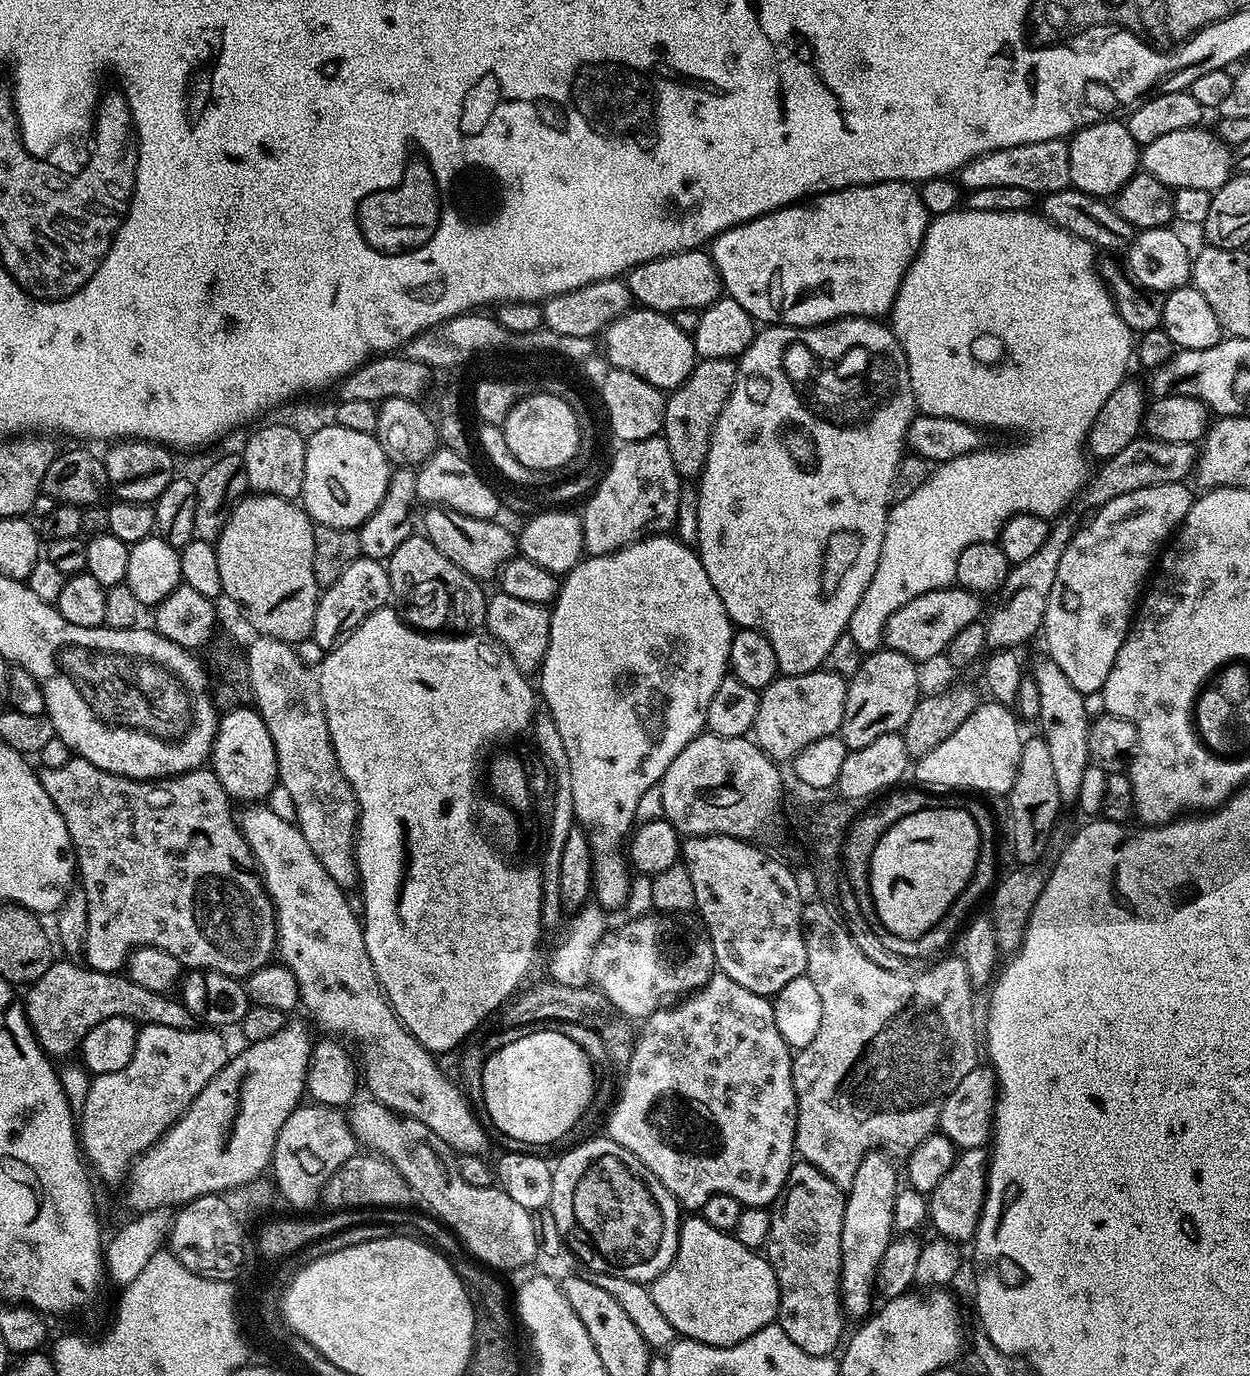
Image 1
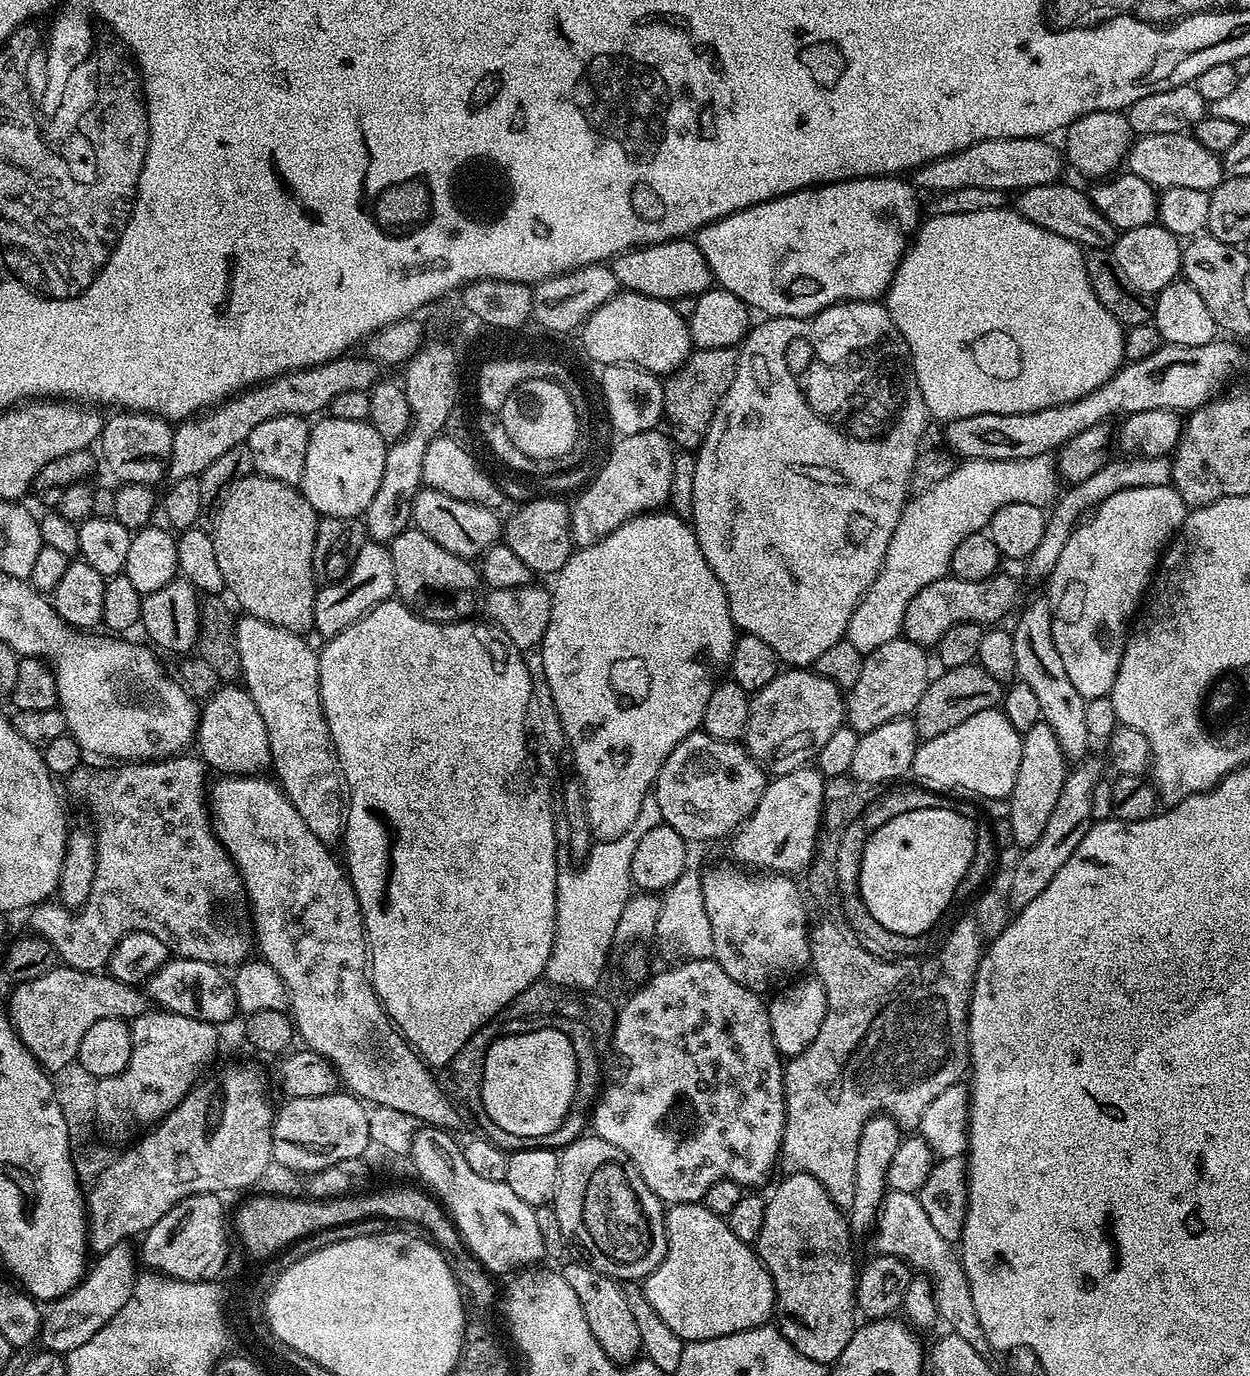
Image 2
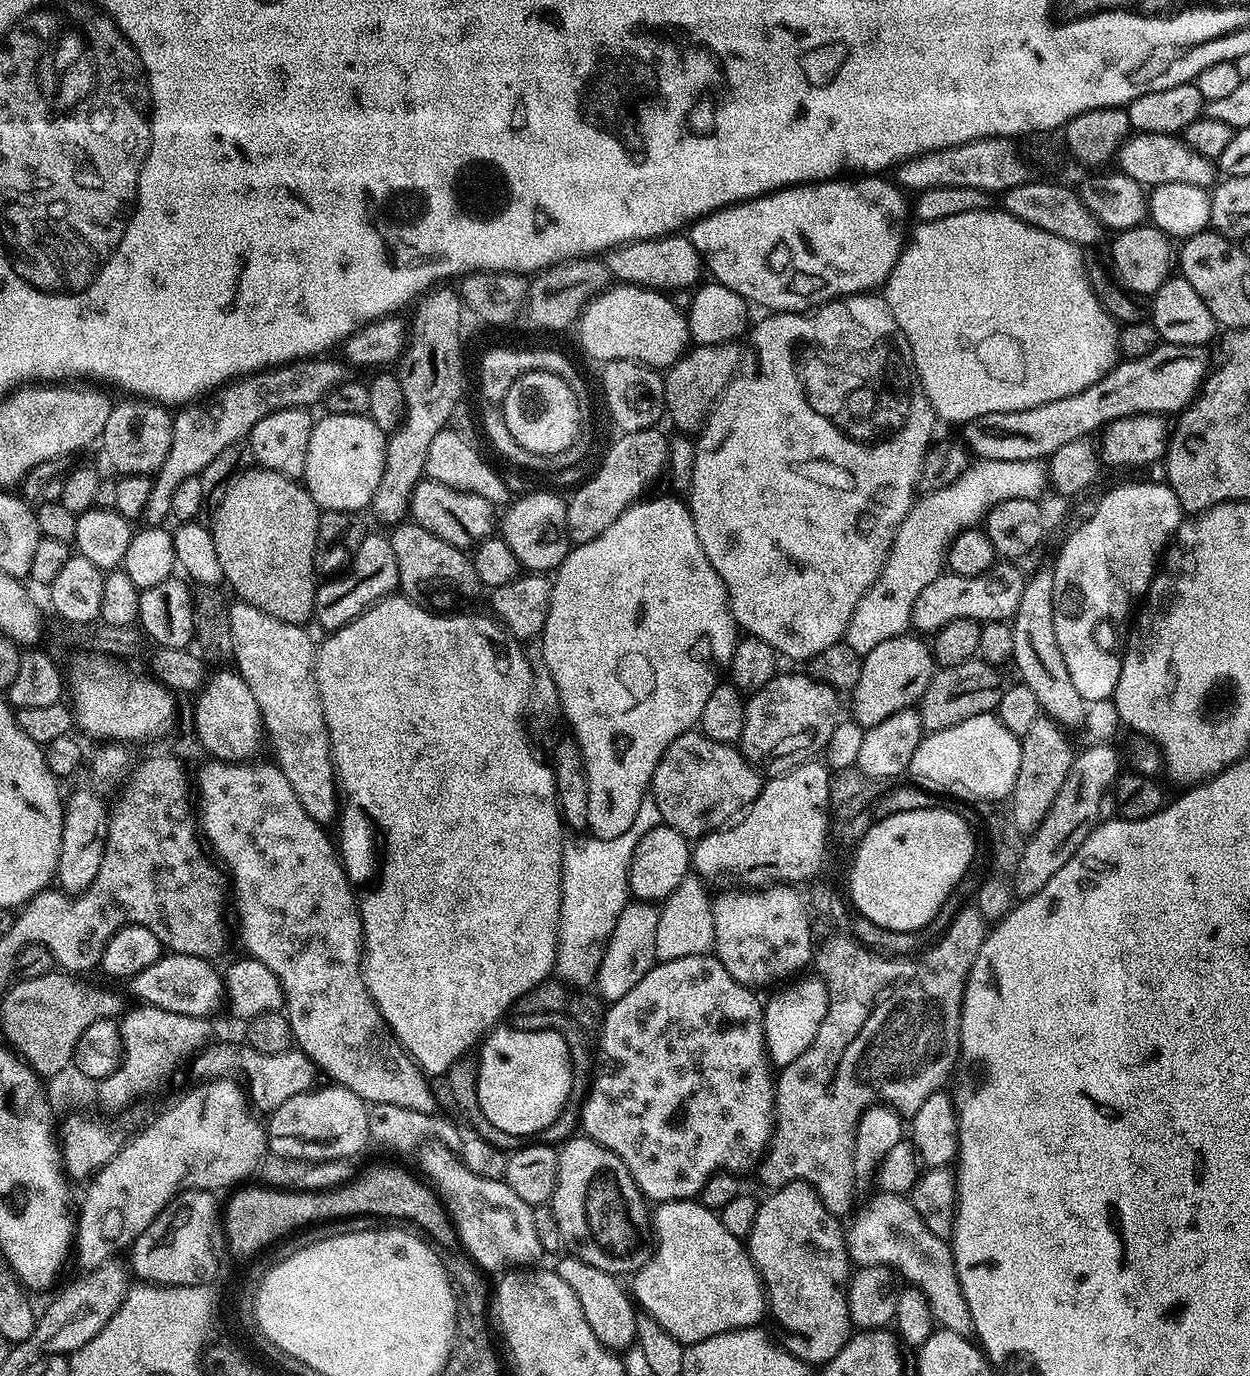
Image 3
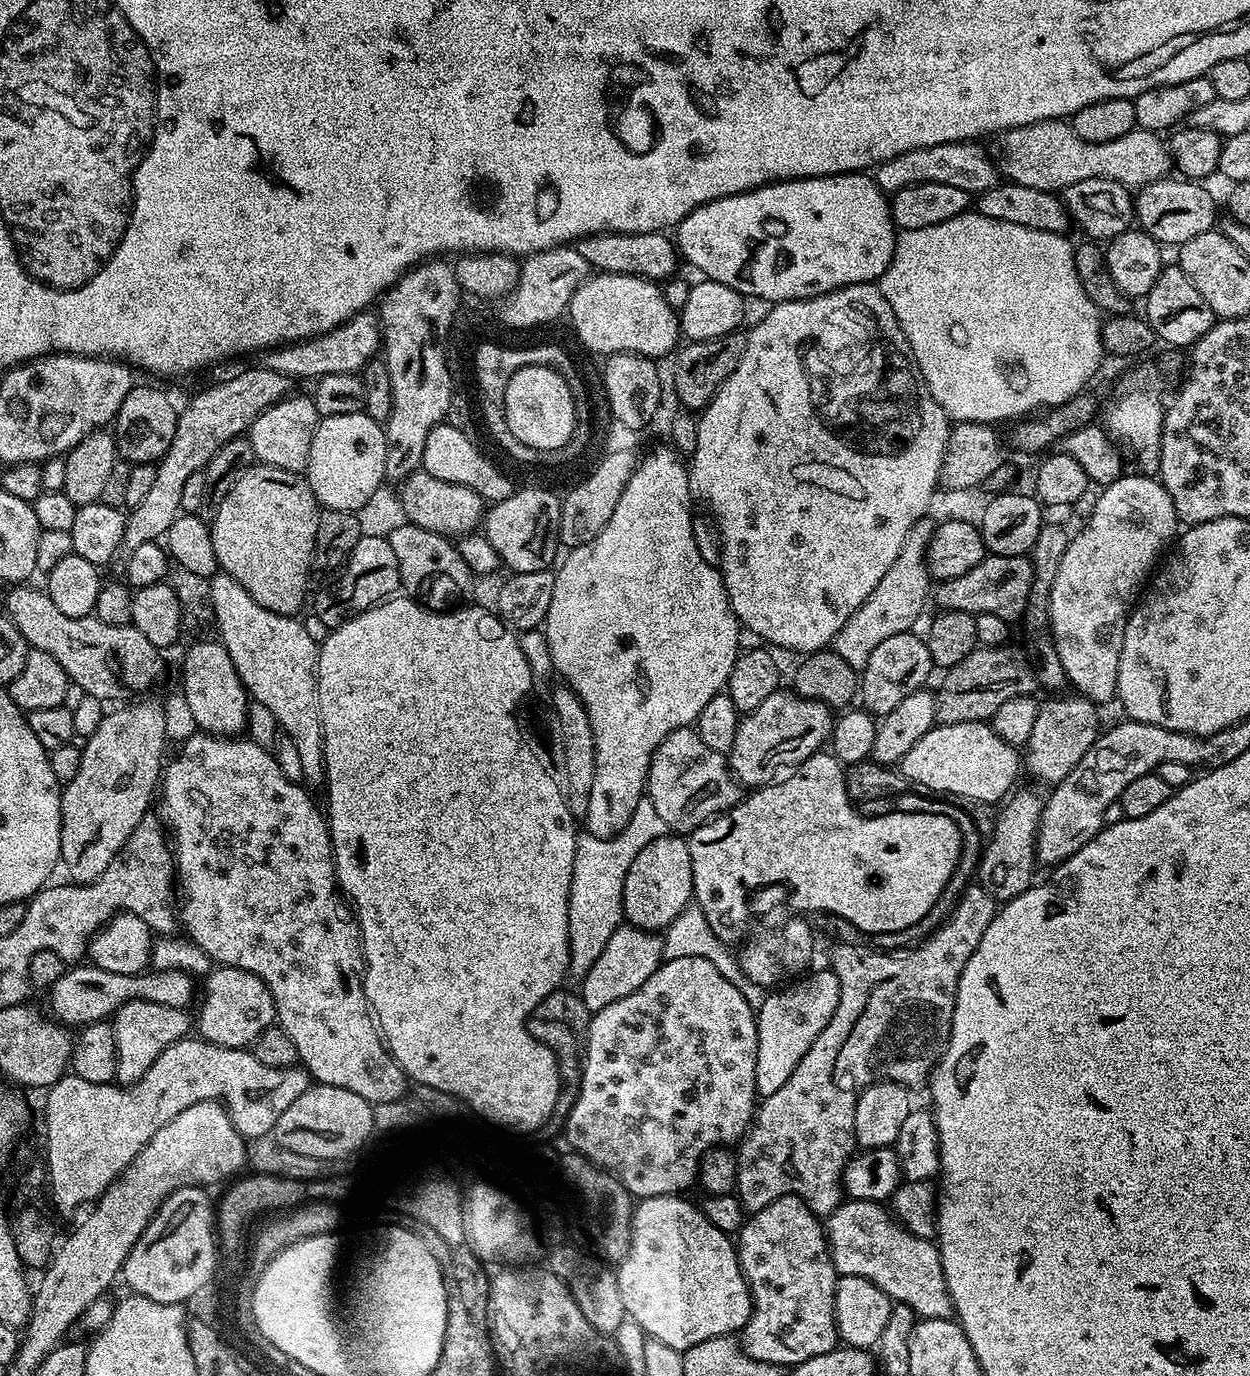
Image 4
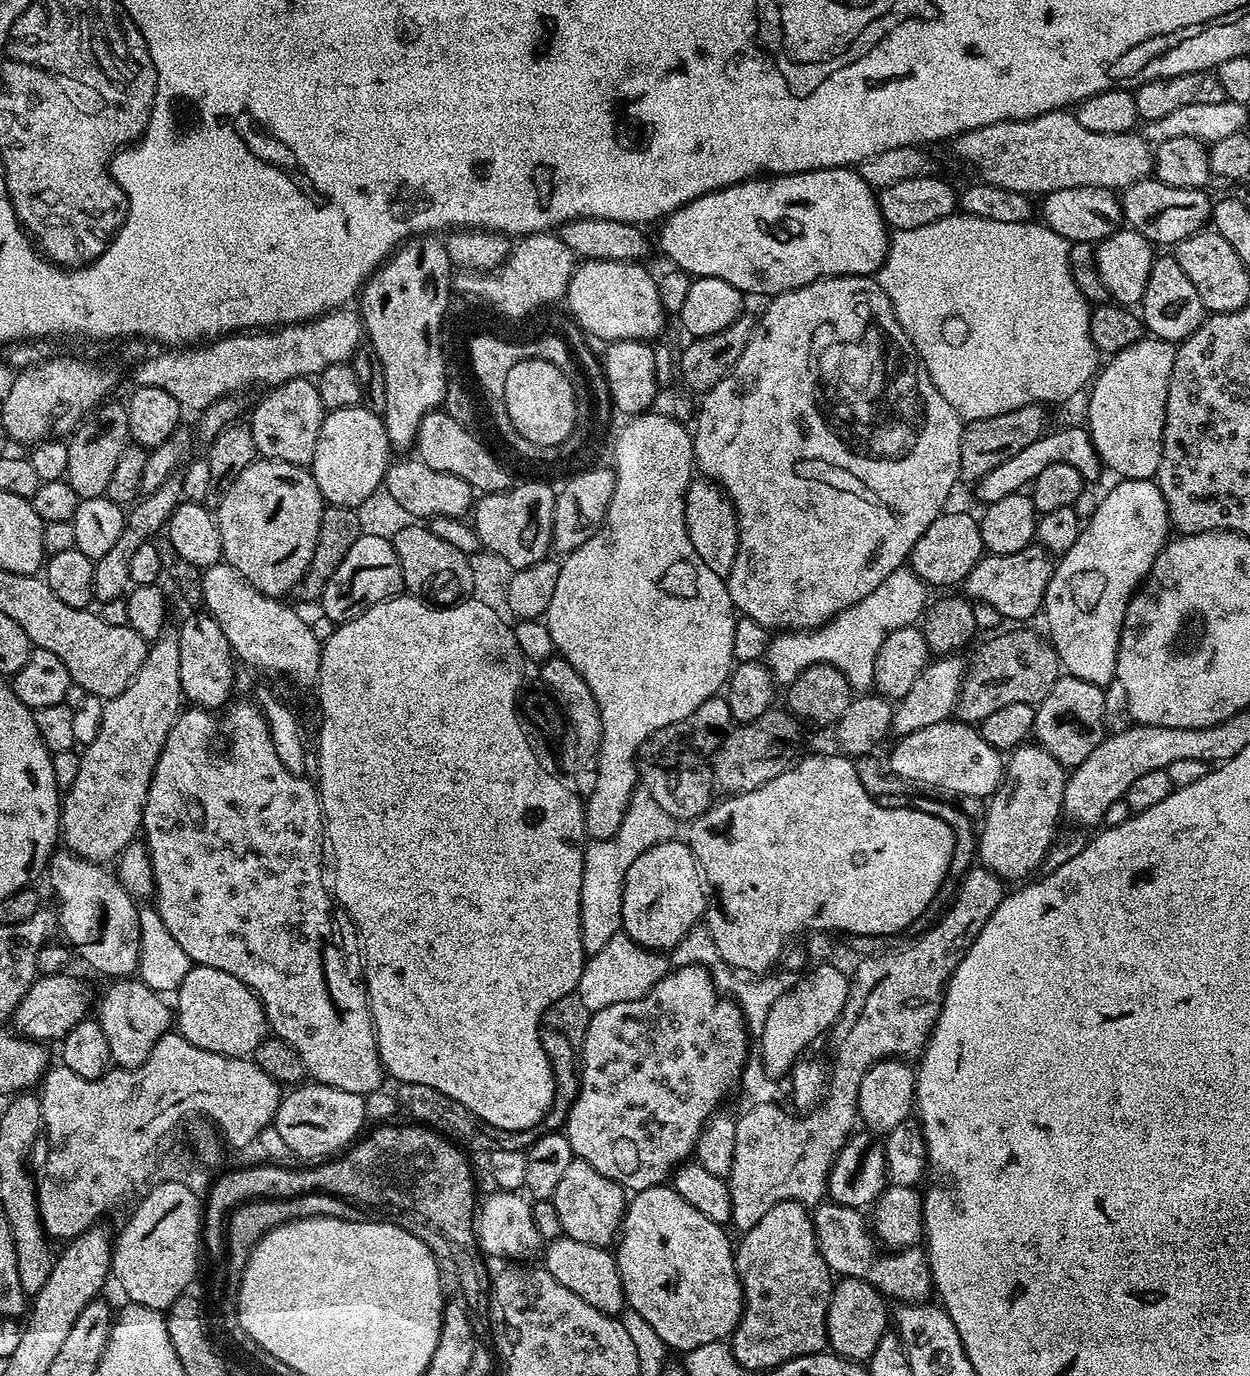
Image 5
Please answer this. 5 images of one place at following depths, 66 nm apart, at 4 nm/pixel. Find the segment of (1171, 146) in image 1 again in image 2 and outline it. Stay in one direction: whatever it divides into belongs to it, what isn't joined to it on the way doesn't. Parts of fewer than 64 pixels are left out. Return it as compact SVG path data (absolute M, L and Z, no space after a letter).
M1188 132L1150 134L1133 139L1126 157L1126 168L1127 171L1138 174L1138 178L1146 178L1146 182L1150 182L1157 190L1186 186L1186 190L1202 190L1211 193L1212 189L1217 188L1226 178L1221 157L1217 153L1206 150L1206 146L1202 146L1202 142L1198 142L1195 135Z

